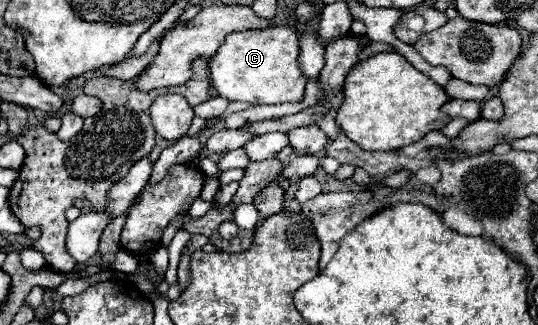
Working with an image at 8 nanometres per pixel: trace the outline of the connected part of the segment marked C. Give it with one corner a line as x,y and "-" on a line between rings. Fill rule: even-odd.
290,26
264,30
242,30
226,36
222,48
210,58
210,84
214,92
230,102
284,104
300,102
306,78
298,70
298,32

